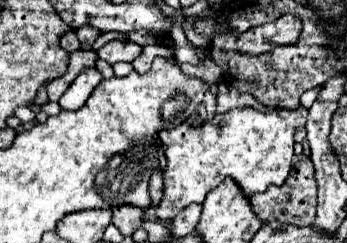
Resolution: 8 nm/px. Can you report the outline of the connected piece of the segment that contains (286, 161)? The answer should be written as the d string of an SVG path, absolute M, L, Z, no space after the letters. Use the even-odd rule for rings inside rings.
M199 104L197 110L201 124L195 126L191 120L177 128L161 130L159 138L167 146L167 168L165 168L165 196L157 206L157 216L161 220L171 220L177 212L193 202L203 202L207 192L219 186L227 176L231 176L243 190L245 196L263 192L269 184L283 184L291 172L293 160L293 136L297 128L305 127L307 110L303 106L295 110L277 108L271 112L261 112L255 108L235 108L215 120L215 128L207 122L205 106Z

